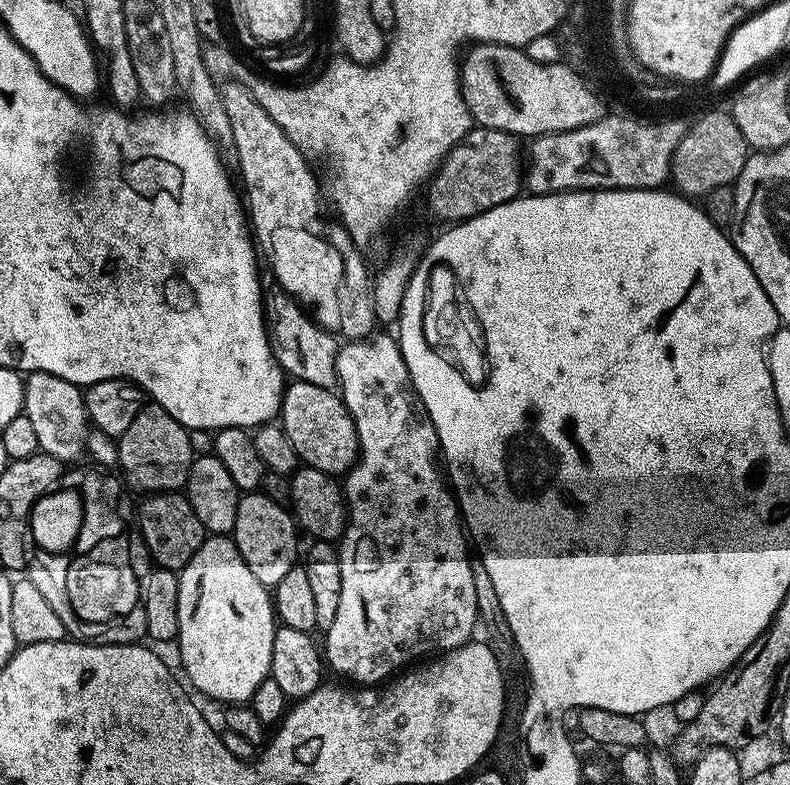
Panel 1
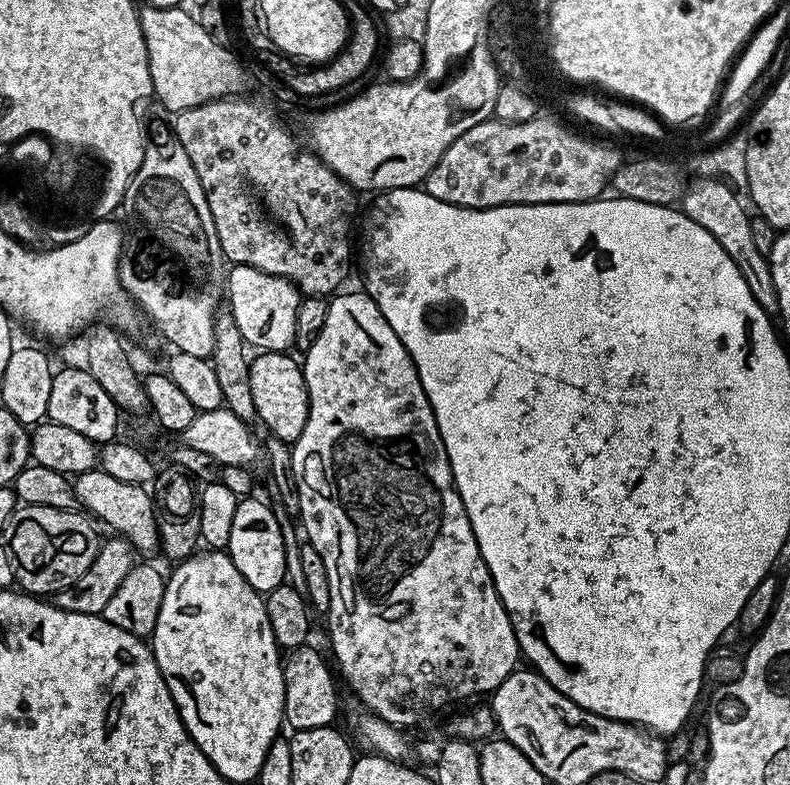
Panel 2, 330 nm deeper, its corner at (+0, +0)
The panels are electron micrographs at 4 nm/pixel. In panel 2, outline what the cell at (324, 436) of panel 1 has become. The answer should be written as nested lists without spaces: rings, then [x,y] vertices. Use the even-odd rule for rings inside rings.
[[[260,352],[253,355],[250,361],[249,384],[256,420],[264,423],[273,437],[289,446],[295,444],[306,427],[308,417],[308,387],[301,361],[297,357],[295,360],[288,352]]]

